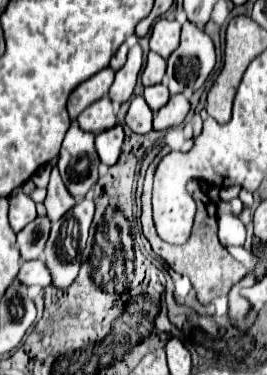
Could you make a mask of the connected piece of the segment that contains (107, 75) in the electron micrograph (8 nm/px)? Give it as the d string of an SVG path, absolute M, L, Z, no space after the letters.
M104 68L104 72L98 72L90 80L84 80L78 88L74 88L74 92L70 94L70 100L68 100L68 114L70 118L76 120L76 116L82 110L86 110L92 102L96 102L104 94L108 94L108 88L112 86L112 82L114 82L112 68Z

